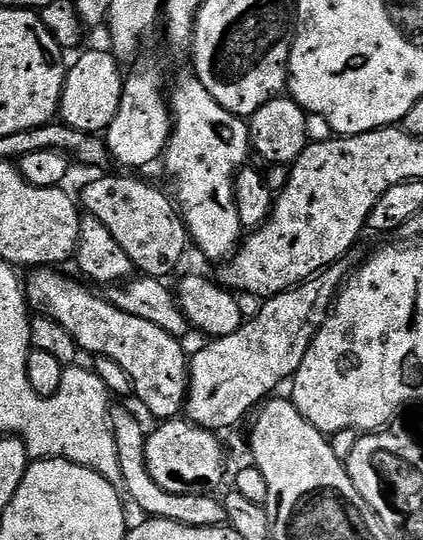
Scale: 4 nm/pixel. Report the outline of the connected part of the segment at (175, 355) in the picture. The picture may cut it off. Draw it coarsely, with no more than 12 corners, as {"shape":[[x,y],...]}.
{"shape":[[54,266],[26,303],[128,374],[155,421],[183,415],[188,352]]}

